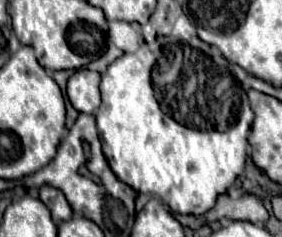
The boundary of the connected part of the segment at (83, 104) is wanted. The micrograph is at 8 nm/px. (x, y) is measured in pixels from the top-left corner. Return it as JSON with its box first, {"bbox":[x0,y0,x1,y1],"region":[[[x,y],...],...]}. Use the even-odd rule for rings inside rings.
{"bbox":[68,69,100,113],"region":[[[78,69],[70,79],[68,79],[68,99],[72,107],[80,113],[94,113],[100,105],[100,73],[90,71],[90,69]]]}

